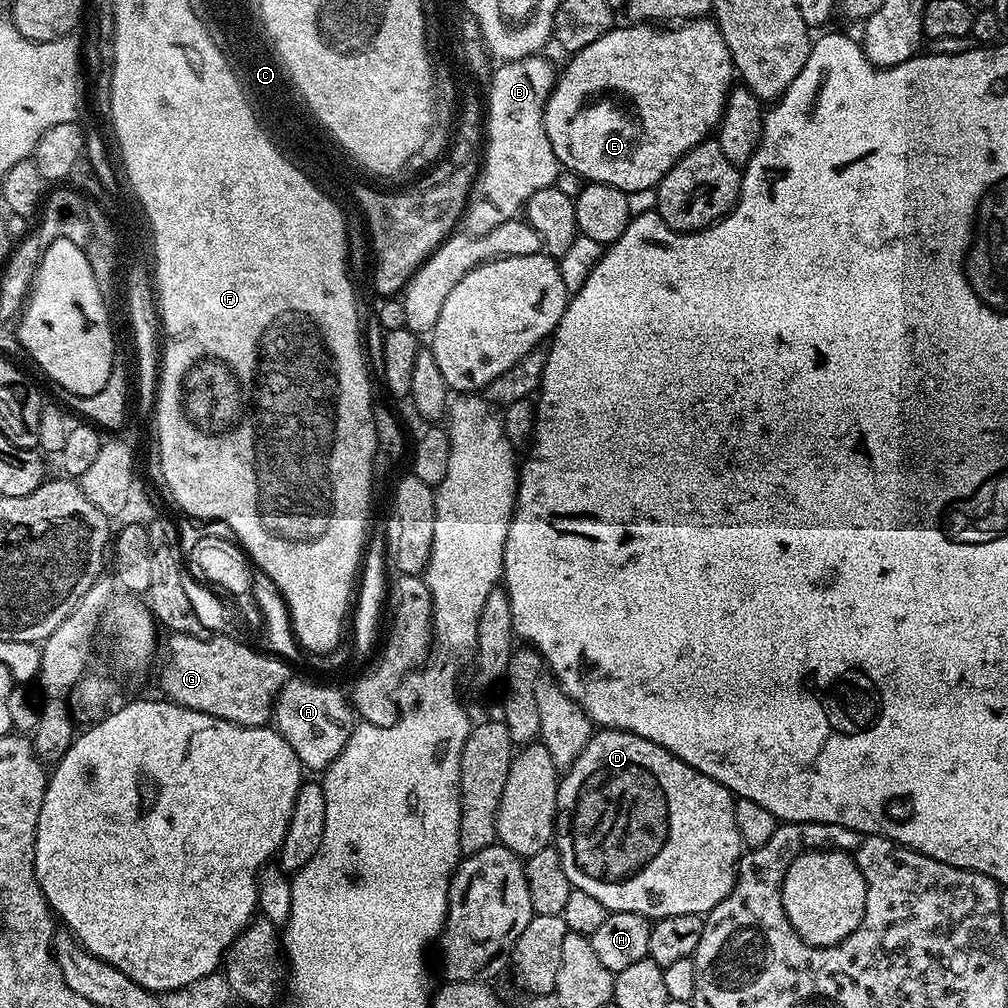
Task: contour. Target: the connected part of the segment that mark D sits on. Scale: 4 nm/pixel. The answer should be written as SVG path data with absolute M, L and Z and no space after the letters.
M600 728L593 731L590 742L586 742L586 750L582 750L582 754L578 754L578 758L570 767L559 777L556 786L556 831L554 833L554 847L562 858L562 866L566 870L566 878L572 883L573 888L578 890L586 890L586 894L590 894L593 898L598 898L598 902L602 902L602 906L606 906L609 912L629 912L630 914L642 914L651 918L653 921L662 918L670 918L674 914L694 914L699 916L706 914L714 906L718 906L718 902L722 902L722 898L726 898L730 894L730 890L736 884L736 869L740 867L740 857L742 855L742 845L740 843L740 835L738 834L738 822L734 822L734 806L736 800L726 786L722 786L714 778L710 778L706 774L702 774L696 768L691 768L686 762L682 762L674 754L670 754L670 750L666 750L662 746L658 746L654 742L650 742L646 738L642 738L633 732L623 732L617 728Z

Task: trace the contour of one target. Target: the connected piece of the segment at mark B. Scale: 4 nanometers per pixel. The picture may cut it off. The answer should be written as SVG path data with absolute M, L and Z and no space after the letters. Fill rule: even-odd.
M537 54L521 60L501 63L491 74L486 84L486 147L482 152L482 167L476 175L468 195L468 205L464 207L462 228L469 236L488 234L502 222L517 219L522 209L538 190L546 190L555 185L561 172L560 163L546 138L544 125L544 103L556 85L557 69L547 60L547 55Z

